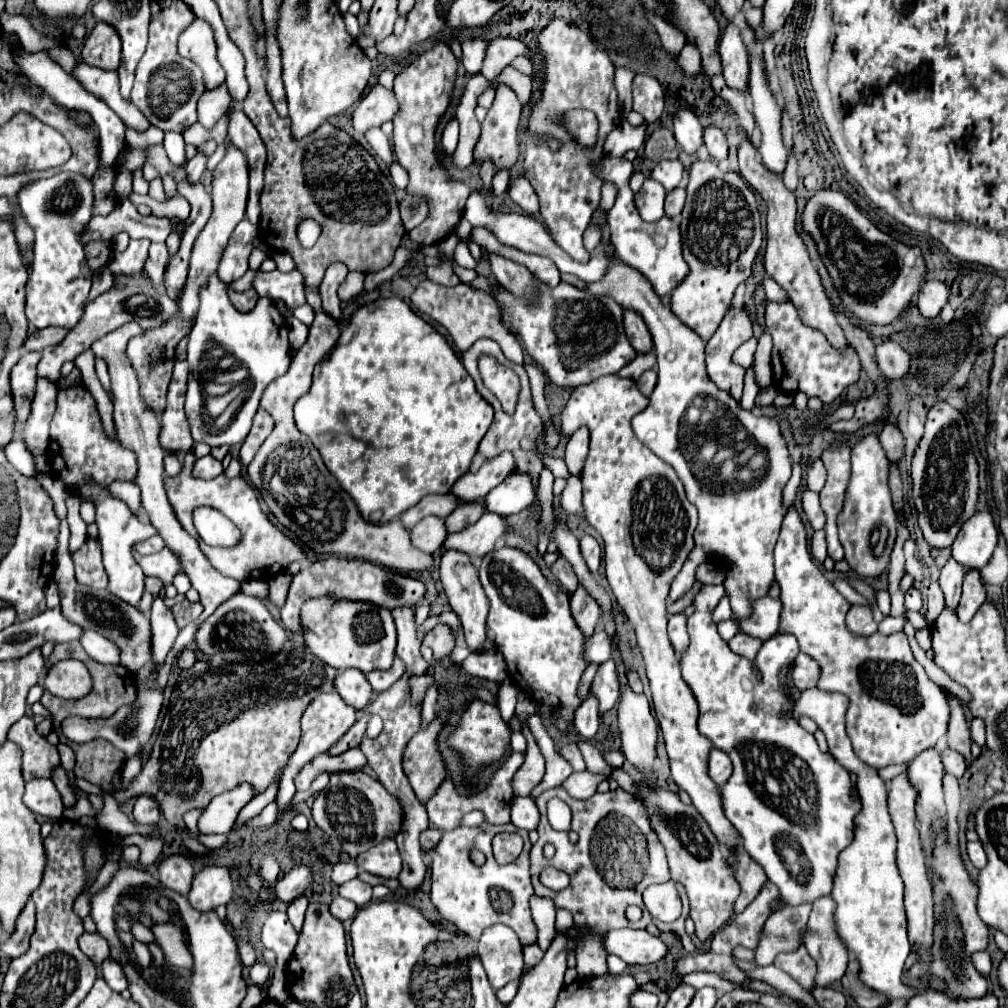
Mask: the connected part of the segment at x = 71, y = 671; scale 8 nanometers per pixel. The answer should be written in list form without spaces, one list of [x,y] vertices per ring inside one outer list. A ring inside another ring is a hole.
[[[62,659],[47,670],[42,689],[62,699],[82,699],[92,691],[92,677],[78,659]]]

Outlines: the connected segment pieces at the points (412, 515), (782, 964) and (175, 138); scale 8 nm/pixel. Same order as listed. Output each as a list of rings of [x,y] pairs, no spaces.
[[[426,495],[426,499],[422,499],[414,507],[410,507],[410,511],[402,513],[400,521],[402,521],[404,529],[412,529],[420,519],[424,519],[428,515],[436,515],[436,517],[450,515],[456,509],[456,505],[458,505],[458,501],[452,495]]]
[[[804,939],[800,941],[800,947],[796,951],[786,951],[786,953],[778,953],[774,959],[774,965],[782,971],[786,971],[792,979],[798,979],[802,983],[802,987],[806,991],[814,991],[814,985],[806,987],[804,979],[814,979],[816,975],[816,961],[808,955],[806,947],[804,947]]]
[[[165,132],[163,146],[172,164],[180,166],[185,162],[185,143],[180,133]]]

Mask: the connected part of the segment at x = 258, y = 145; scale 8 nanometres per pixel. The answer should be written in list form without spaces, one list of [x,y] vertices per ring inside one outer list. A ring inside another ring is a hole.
[[[236,107],[228,113],[228,141],[234,143],[240,151],[246,153],[250,163],[250,197],[248,197],[248,209],[246,219],[250,223],[258,223],[260,219],[260,193],[264,187],[264,165],[266,165],[266,147],[252,125],[252,121],[246,117],[246,113]]]

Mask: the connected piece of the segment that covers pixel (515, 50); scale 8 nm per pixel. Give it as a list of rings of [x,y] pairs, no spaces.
[[[500,37],[488,43],[488,51],[486,51],[486,59],[484,59],[484,67],[482,67],[482,75],[488,81],[494,81],[504,67],[508,67],[516,57],[528,57],[532,59],[536,55],[536,51],[526,45],[520,39],[512,39],[512,37]]]

